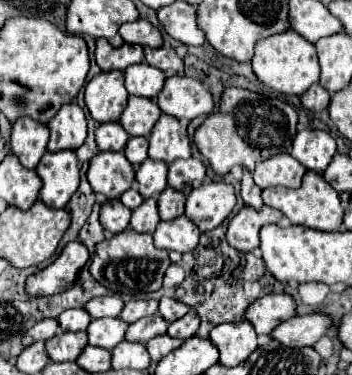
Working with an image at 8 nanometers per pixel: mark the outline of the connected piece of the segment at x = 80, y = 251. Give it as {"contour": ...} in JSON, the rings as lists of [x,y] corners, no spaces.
{"contour":[[[69,242],[59,258],[41,272],[27,278],[25,290],[29,296],[53,296],[65,292],[79,276],[79,270],[87,264],[89,252],[81,242]]]}

